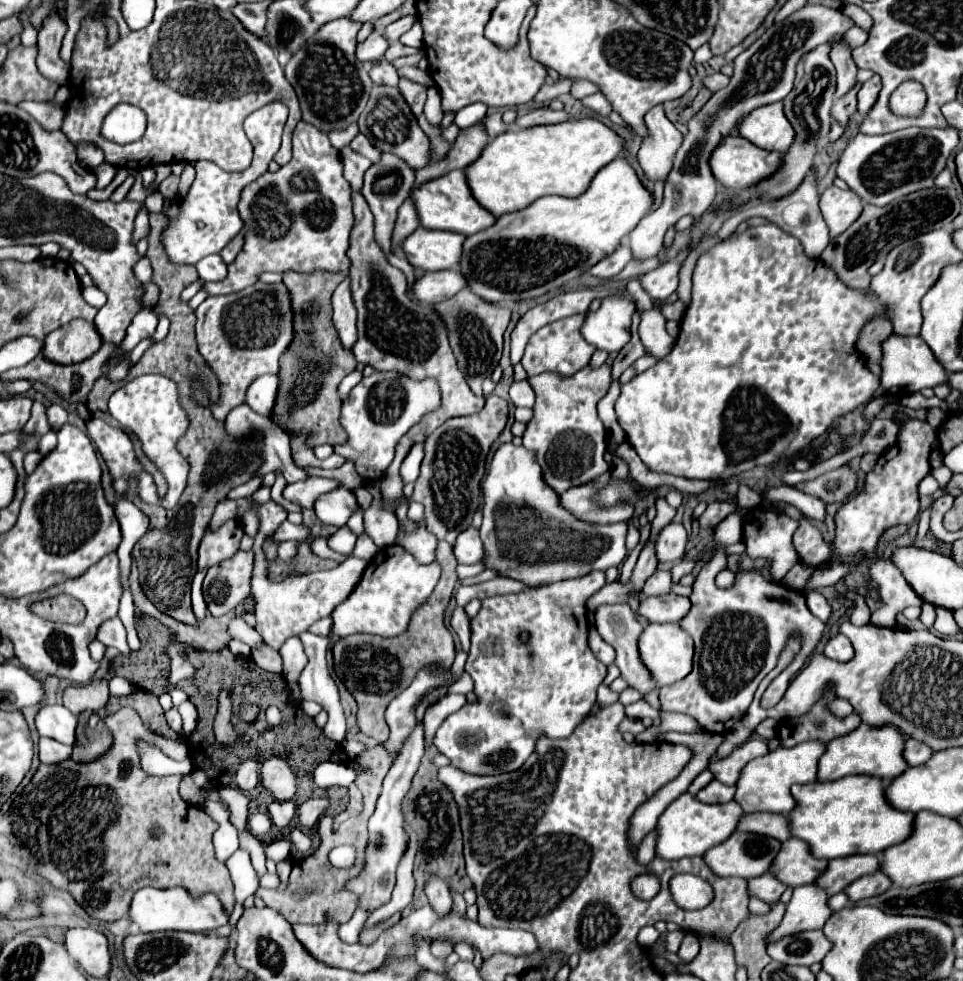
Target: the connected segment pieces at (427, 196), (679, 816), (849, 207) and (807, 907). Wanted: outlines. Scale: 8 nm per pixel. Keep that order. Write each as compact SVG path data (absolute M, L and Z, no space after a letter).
M454 169L452 173L446 173L444 177L436 177L436 181L426 181L420 185L420 189L412 191L412 201L416 205L416 211L420 213L420 225L426 229L440 229L440 231L454 231L454 233L476 233L480 229L488 229L496 217L488 213L484 207L480 207L468 187L468 181L464 177L464 171Z
M682 793L678 799L674 799L666 811L660 815L656 825L656 857L664 861L676 861L684 857L696 857L708 851L710 847L722 843L728 839L738 823L738 817L742 815L742 807L734 801L724 805L706 805L696 801L696 797Z
M832 185L820 195L820 211L830 229L830 237L838 237L840 233L844 233L860 217L862 209L864 203L850 189L842 191Z
M804 885L796 887L790 903L786 905L786 913L782 923L766 935L766 945L776 943L792 933L802 933L808 929L822 929L826 919L832 915L832 911L826 905L828 895L824 889L816 885Z

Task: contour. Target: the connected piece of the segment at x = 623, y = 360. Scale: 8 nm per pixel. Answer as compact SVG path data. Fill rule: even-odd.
M637 312L634 314L635 315L632 316L632 324L630 328L630 341L628 341L628 345L618 353L618 357L616 357L614 363L612 363L612 381L616 381L616 379L620 377L620 373L622 373L626 367L630 367L638 357L644 355L644 347L642 347L640 337L638 337L640 317L638 317Z

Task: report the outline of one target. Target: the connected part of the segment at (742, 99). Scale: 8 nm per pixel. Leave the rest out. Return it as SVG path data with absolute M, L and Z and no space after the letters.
M804 5L802 9L794 11L786 21L780 21L768 27L766 33L762 33L746 51L742 51L734 59L732 63L734 75L730 79L730 85L726 89L716 91L712 99L698 111L696 117L692 117L688 125L690 131L684 137L684 143L676 153L672 173L668 175L668 181L664 185L664 203L656 211L648 213L630 233L628 243L636 259L656 257L658 251L662 249L666 229L674 225L680 217L690 213L694 215L694 219L700 219L700 215L710 209L716 197L716 189L718 189L718 183L712 177L710 167L708 167L708 157L712 149L752 109L782 101L792 91L796 63L800 61L804 53L808 53L810 49L822 43L828 43L836 35L846 33L852 25L854 21L846 17L840 9L832 9L824 5Z

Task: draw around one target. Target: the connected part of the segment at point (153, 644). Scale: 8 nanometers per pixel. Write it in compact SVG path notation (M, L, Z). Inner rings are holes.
M136 615L136 629L138 629L138 637L140 637L140 649L132 651L128 655L118 655L112 661L110 673L112 675L120 675L124 679L128 679L130 673L130 683L134 683L136 687L154 693L156 697L160 697L162 693L168 693L174 689L174 685L170 685L168 681L168 673L170 673L170 657L166 655L168 645L172 645L172 639L176 637L166 625L162 625L160 621L156 621L154 617L144 617L144 615Z

